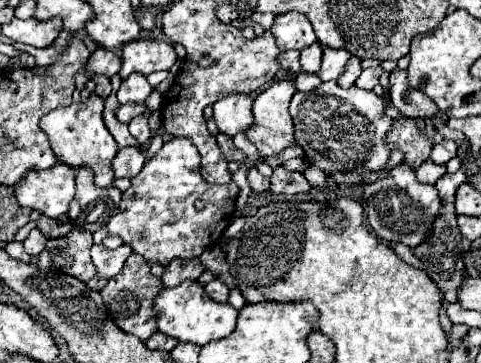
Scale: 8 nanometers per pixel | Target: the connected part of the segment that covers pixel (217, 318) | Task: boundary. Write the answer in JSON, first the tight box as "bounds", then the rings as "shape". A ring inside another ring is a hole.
{"bounds":[152,281,238,345],"shape":[[[184,281],[178,287],[162,289],[156,295],[152,311],[156,313],[156,327],[160,333],[166,333],[168,337],[174,337],[180,343],[196,345],[206,345],[214,339],[228,337],[234,331],[238,317],[238,311],[232,305],[214,303],[198,281]]]}

